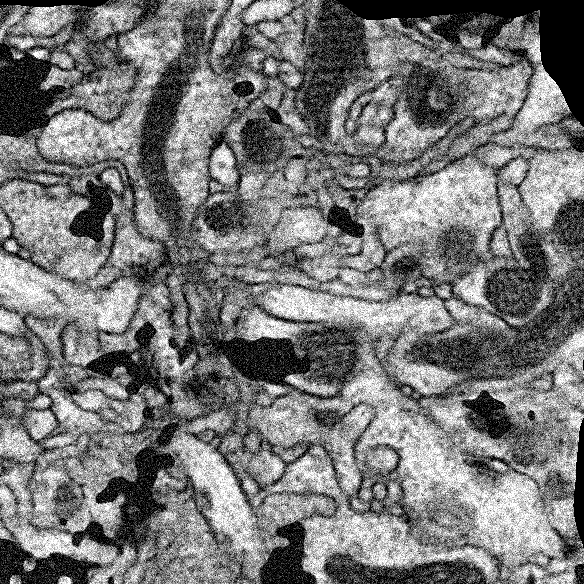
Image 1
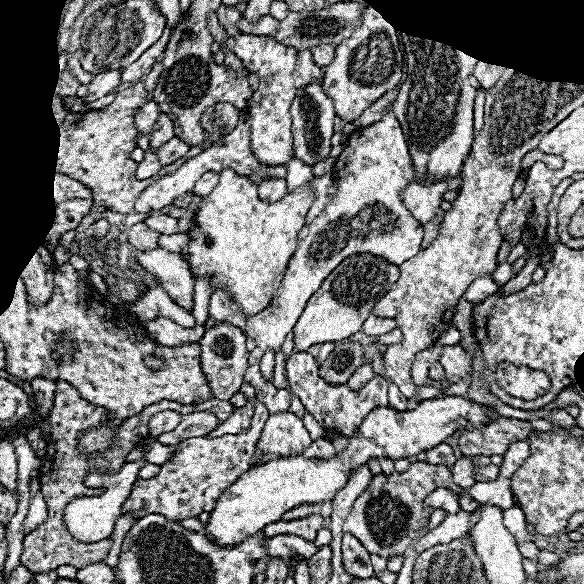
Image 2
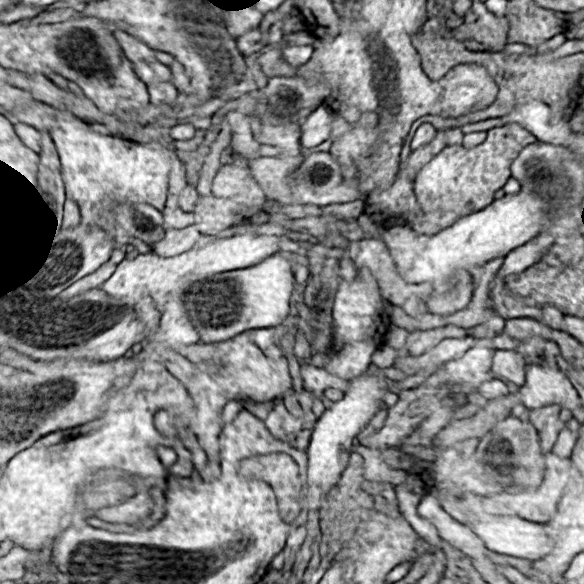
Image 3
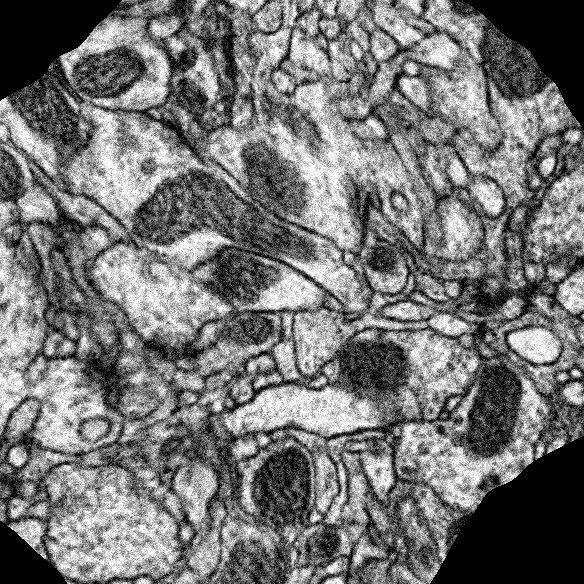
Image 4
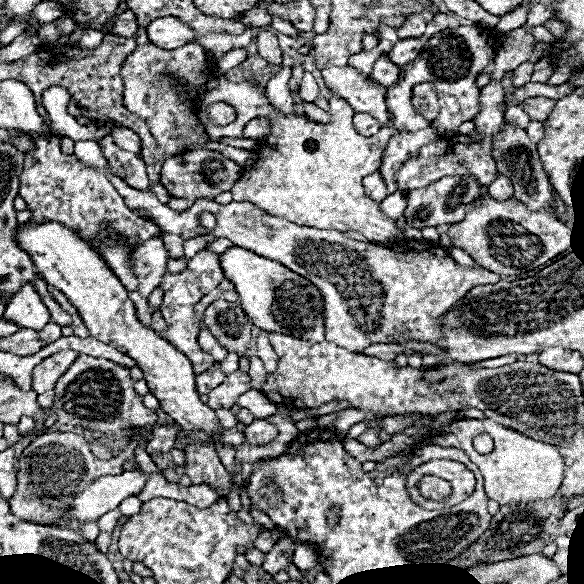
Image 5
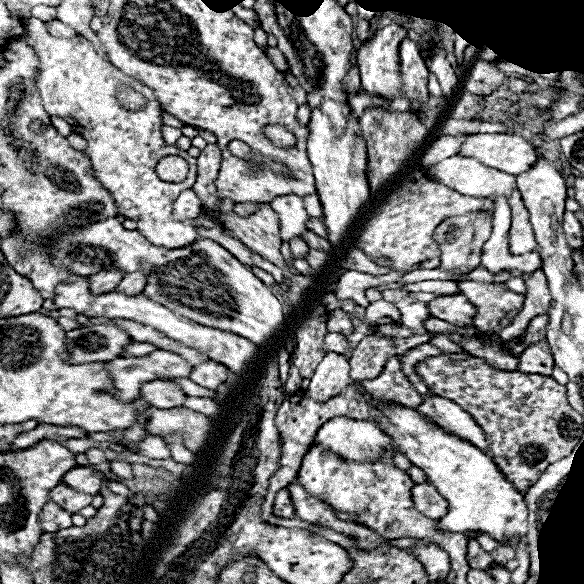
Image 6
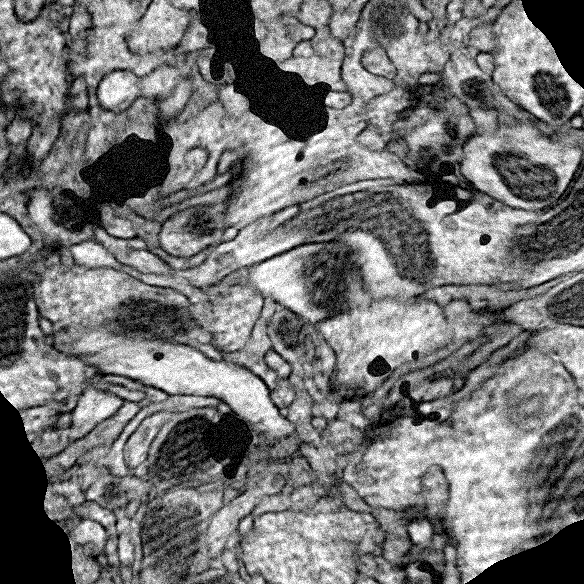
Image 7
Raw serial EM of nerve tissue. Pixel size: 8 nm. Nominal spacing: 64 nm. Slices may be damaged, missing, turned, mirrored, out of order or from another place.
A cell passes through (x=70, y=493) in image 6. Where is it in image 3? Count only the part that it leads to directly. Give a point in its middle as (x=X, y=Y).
(x=149, y=71)

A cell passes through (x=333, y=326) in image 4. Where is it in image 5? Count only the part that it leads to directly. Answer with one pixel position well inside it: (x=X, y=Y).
(x=203, y=274)

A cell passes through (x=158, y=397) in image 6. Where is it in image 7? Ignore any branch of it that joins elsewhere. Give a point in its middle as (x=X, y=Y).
(x=371, y=139)

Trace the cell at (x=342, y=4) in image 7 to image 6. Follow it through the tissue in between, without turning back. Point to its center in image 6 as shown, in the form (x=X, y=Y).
(x=52, y=517)

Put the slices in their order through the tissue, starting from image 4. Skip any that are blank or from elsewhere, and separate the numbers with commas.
4, 7, 5, 2, 3, 1, 6

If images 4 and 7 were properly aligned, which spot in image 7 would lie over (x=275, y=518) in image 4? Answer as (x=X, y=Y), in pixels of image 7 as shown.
(x=178, y=480)

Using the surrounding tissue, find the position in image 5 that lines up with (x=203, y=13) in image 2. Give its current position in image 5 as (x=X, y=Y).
(x=516, y=50)

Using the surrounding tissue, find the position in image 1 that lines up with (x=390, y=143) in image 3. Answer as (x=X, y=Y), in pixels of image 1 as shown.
(x=146, y=186)

